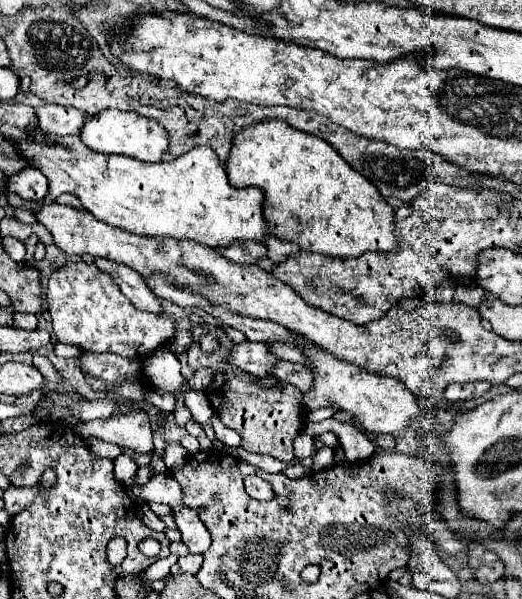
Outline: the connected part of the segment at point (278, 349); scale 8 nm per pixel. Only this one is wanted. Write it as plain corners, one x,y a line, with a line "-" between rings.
271,342
266,344
270,347
271,352
274,353
279,359
291,361
293,363
306,363
305,356
300,353
300,350
293,348
288,344
281,342

